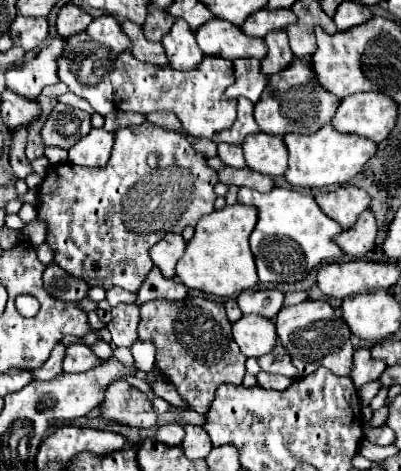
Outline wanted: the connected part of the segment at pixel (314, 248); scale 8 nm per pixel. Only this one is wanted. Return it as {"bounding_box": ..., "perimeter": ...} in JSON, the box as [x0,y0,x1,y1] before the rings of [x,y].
{"bounding_box":[238,188,342,282],"perimeter":[[[240,188],[238,204],[250,204],[258,210],[258,222],[250,236],[250,250],[256,260],[260,282],[298,282],[308,272],[324,262],[338,262],[342,250],[332,242],[332,238],[342,232],[340,224],[328,218],[312,194],[274,188],[268,194],[260,194],[250,188]]]}

